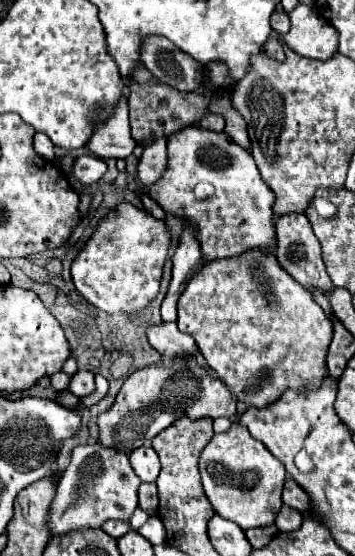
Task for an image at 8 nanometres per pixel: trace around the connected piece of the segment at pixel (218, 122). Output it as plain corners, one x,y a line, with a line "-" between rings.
210,113
204,119
193,125
200,126
203,129
208,129
214,132
223,132
225,127
225,120
222,116

